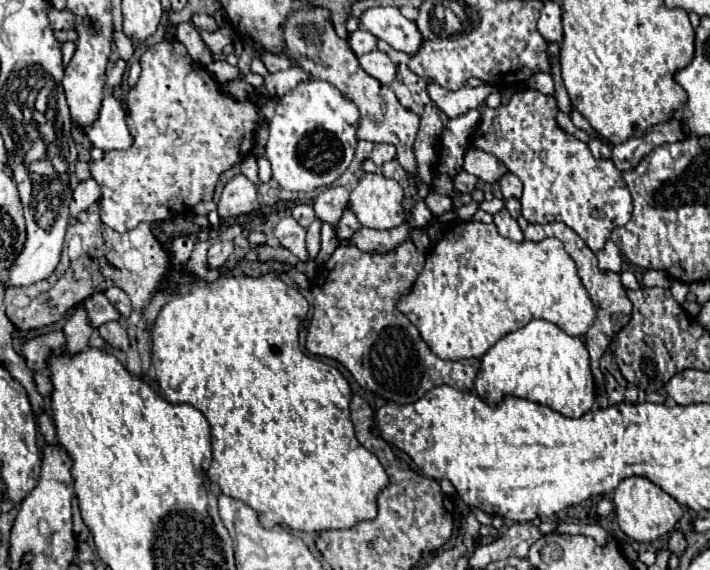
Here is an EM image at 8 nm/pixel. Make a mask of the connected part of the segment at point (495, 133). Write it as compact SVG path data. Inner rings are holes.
M521 90L513 94L509 104L499 108L483 104L479 108L481 120L473 136L473 148L497 156L509 172L521 178L521 206L527 222L563 222L597 252L605 246L613 228L629 222L633 210L631 194L623 174L611 160L595 160L587 144L557 126L557 110L555 98L537 90Z

